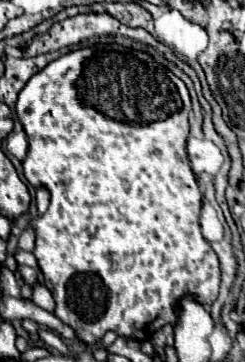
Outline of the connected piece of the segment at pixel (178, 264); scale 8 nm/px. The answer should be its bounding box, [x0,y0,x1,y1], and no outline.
[16,44,220,346]

